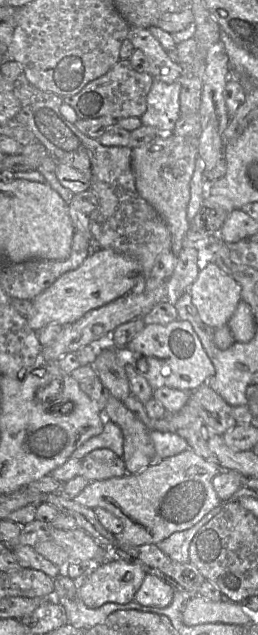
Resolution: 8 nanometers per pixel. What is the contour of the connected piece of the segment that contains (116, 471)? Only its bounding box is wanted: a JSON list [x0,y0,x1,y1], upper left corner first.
[81,449,126,481]

